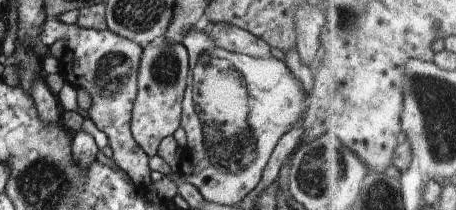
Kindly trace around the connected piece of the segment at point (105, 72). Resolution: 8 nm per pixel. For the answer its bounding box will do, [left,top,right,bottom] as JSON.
[40,19,152,186]

